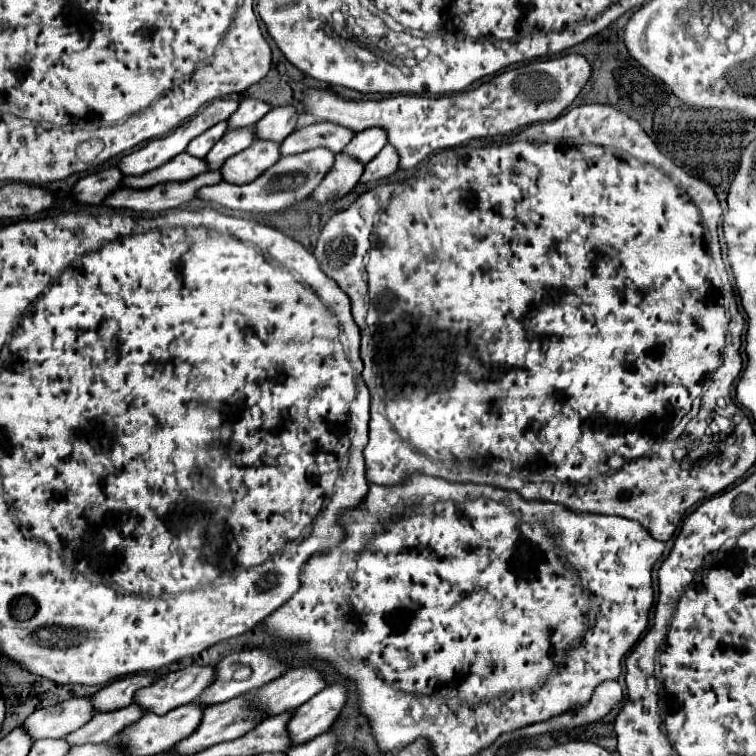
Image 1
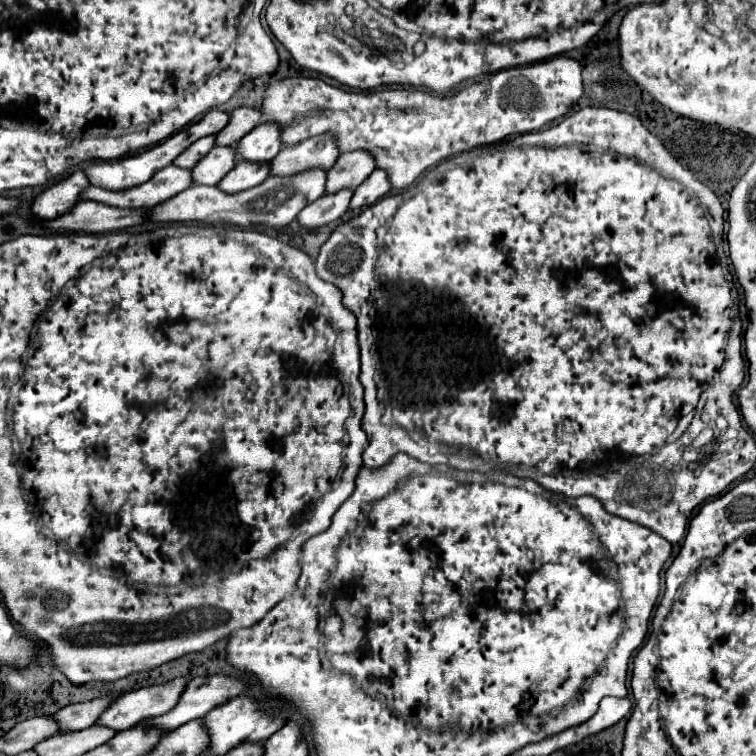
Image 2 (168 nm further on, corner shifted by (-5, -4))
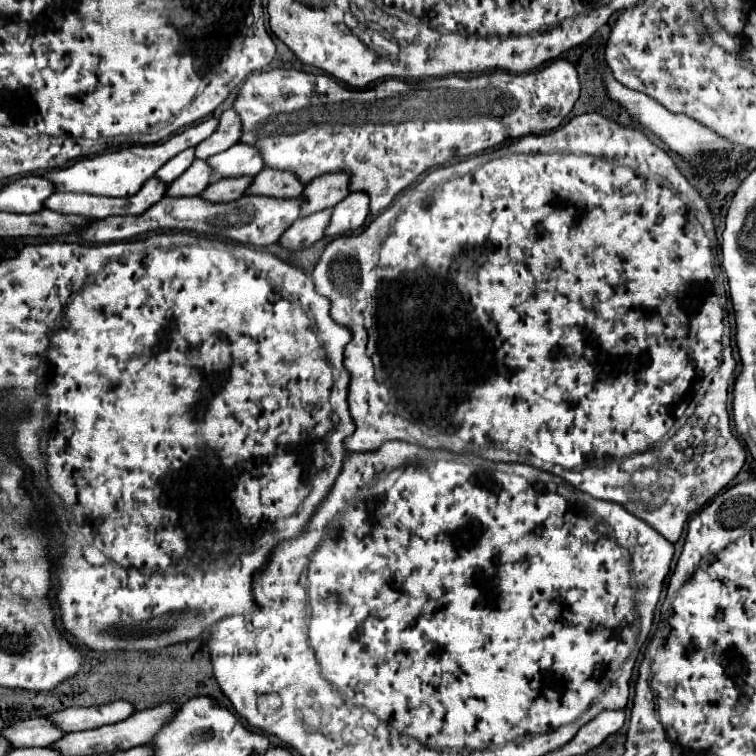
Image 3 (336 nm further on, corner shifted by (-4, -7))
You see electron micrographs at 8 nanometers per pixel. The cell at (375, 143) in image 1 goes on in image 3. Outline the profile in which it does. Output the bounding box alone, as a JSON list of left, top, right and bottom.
[302,171,348,215]

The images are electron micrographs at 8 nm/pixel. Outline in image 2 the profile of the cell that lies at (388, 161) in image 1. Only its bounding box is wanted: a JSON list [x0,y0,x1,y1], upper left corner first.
[349,170,389,210]

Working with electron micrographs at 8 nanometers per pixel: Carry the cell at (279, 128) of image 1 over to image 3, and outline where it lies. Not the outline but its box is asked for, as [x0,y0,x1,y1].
[208,143,264,177]

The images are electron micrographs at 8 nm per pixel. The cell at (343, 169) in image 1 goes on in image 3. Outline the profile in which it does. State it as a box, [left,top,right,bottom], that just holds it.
[280,209,332,249]

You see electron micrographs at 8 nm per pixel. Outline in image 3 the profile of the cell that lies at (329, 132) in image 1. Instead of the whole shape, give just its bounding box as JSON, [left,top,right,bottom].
[246,167,304,197]

